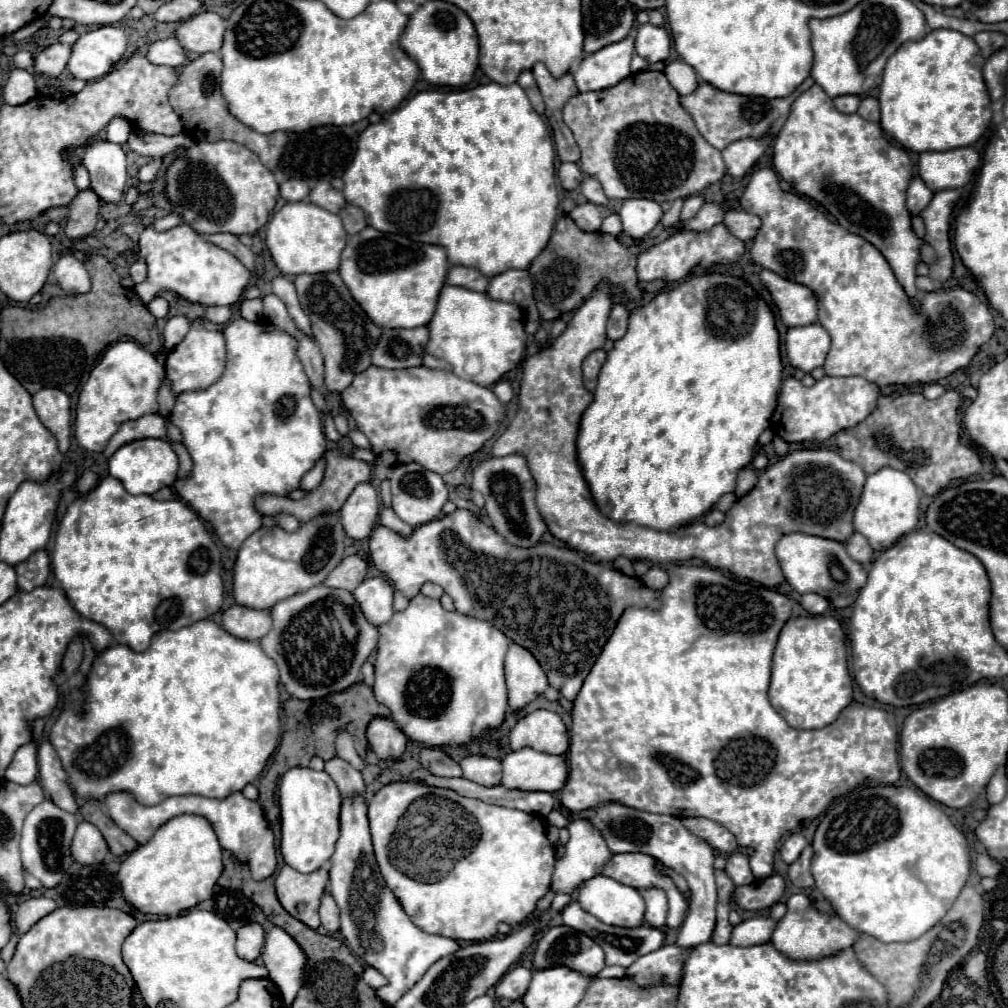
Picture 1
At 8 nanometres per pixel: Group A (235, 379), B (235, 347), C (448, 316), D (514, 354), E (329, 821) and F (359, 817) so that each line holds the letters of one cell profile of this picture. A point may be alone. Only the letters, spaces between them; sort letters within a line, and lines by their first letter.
A B
C D
E
F

